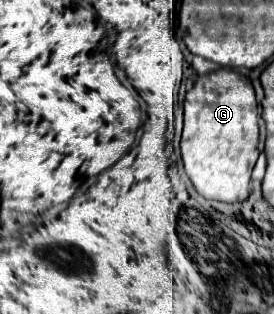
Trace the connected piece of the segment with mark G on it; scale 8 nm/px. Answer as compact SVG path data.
M216 69L200 75L183 103L182 163L194 189L222 203L242 203L250 195L250 175L258 151L258 101L246 75Z

